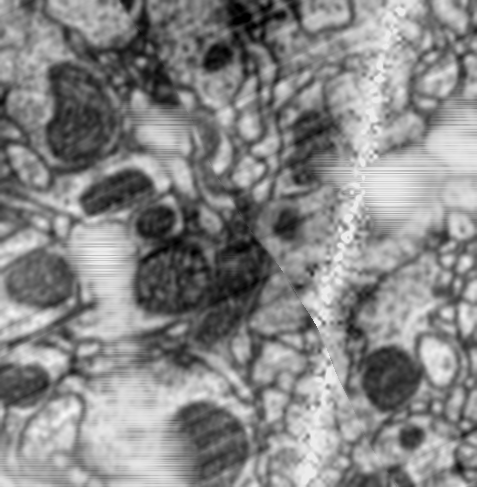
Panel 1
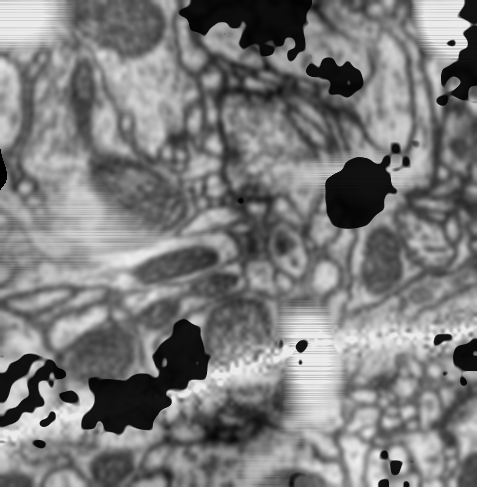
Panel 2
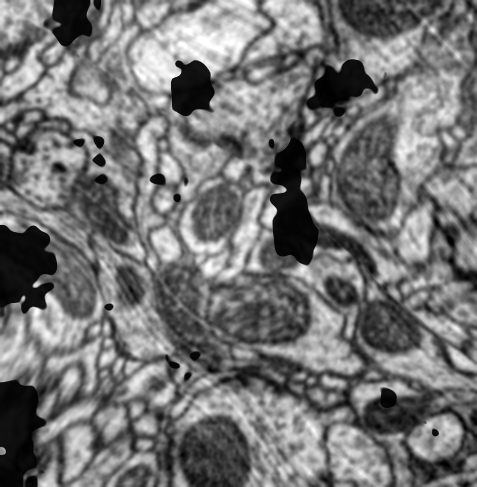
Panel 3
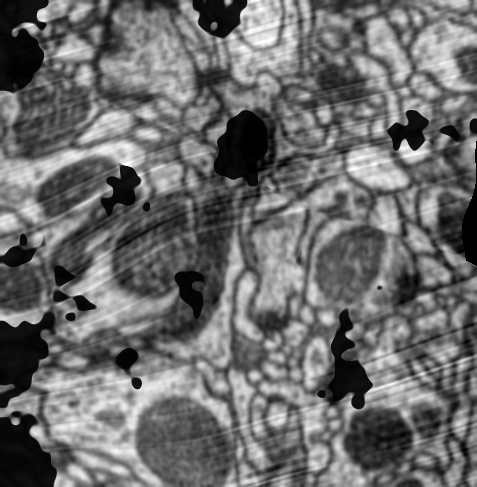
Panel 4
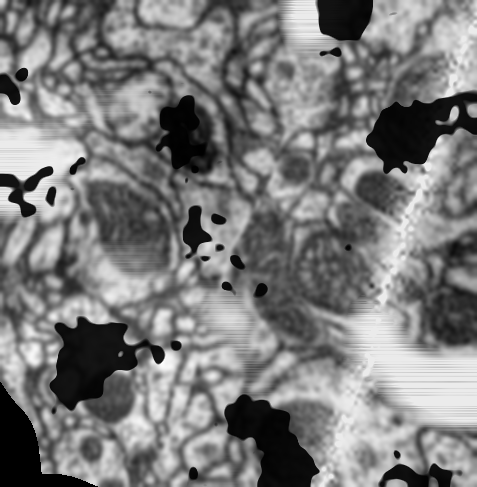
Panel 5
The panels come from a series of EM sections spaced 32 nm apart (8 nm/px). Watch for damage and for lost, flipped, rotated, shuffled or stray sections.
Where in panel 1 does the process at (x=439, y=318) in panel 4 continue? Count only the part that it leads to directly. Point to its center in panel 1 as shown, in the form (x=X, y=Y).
(x=466, y=262)

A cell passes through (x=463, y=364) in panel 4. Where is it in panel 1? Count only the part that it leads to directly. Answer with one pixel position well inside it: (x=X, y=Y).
(x=468, y=314)

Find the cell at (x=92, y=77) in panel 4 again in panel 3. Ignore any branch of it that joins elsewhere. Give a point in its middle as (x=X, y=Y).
(x=317, y=153)

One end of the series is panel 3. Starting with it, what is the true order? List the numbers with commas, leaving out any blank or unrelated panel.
3, 1, 5, 2, 4

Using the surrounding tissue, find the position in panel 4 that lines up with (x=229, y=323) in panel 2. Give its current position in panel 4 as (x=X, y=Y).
(x=135, y=245)

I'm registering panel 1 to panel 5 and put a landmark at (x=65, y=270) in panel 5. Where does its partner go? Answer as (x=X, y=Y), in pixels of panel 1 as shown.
(x=438, y=239)

